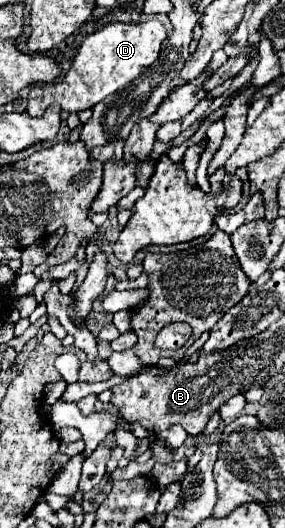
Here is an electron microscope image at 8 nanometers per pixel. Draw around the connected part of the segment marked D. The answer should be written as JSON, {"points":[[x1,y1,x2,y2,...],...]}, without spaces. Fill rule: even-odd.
{"points":[[147,20,147,22,137,22,137,24,133,22,131,24,123,24,123,22,105,24,103,28,99,28,97,32,89,34,83,40,77,56,73,58,69,72,65,74,61,82,36,85,29,92,27,112,31,116,41,116,47,110,47,106,53,106,53,104,59,104,67,112,81,112,81,110,93,108,97,102,101,102,109,94,133,82,143,72,143,68,151,66,157,60,165,38,167,38,167,28,159,20]]}

